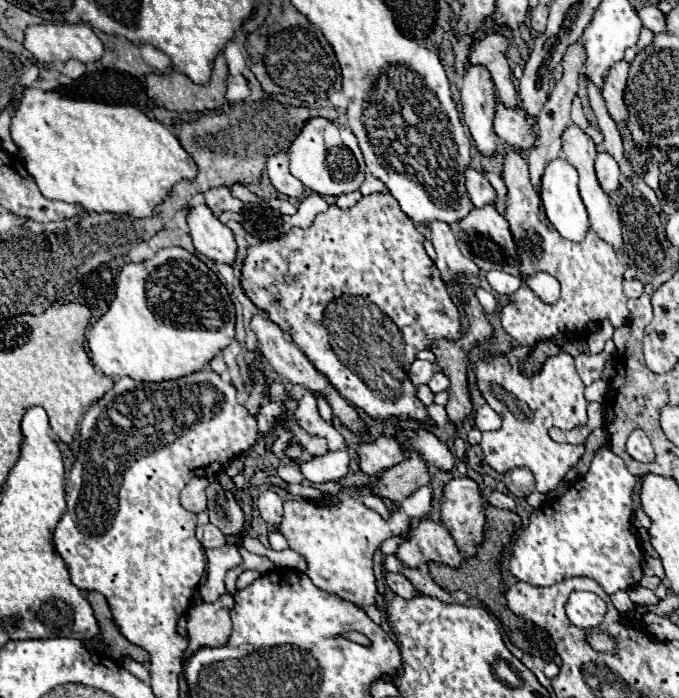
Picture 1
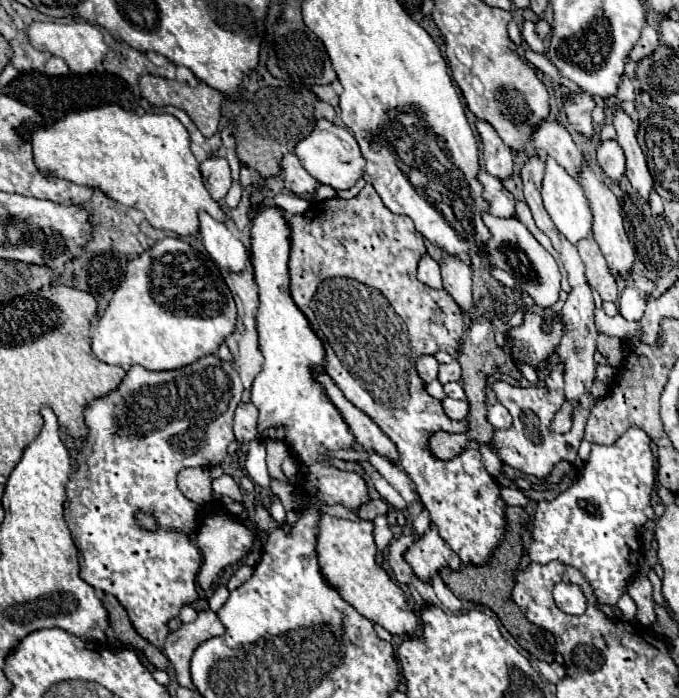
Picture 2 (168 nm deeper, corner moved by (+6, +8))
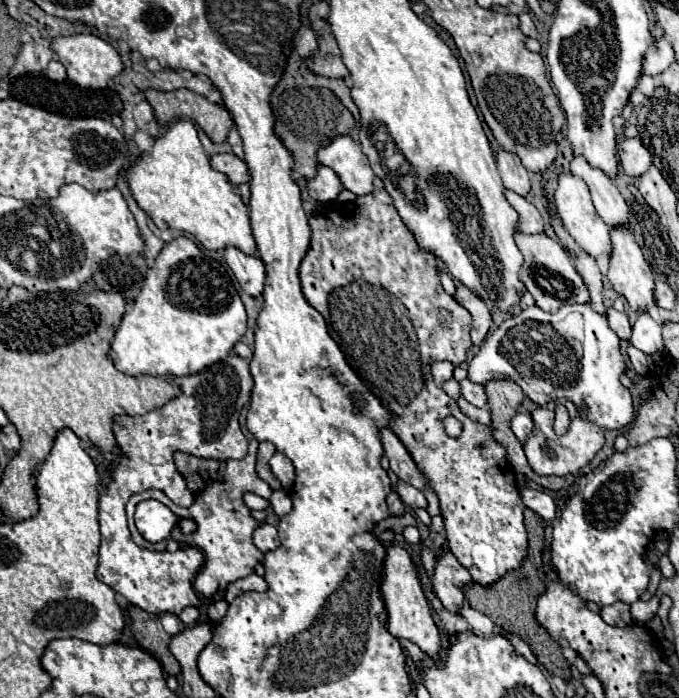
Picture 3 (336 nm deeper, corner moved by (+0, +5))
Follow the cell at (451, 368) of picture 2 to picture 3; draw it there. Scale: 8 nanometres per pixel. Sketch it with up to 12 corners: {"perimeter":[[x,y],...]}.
{"perimeter":[[522,307],[468,363],[602,431],[636,417],[606,315]]}

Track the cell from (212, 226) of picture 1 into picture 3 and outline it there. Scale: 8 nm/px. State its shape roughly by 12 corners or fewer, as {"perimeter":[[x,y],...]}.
{"perimeter":[[224,249],[242,291],[262,297],[264,263],[240,249]]}

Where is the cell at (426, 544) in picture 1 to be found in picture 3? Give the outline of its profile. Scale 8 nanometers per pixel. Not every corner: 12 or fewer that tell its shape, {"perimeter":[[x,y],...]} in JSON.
{"perimeter":[[440,555],[432,585],[442,605],[460,615],[470,573]]}

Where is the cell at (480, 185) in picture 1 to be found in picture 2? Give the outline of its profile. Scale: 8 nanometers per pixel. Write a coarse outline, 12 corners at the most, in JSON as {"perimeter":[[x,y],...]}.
{"perimeter":[[478,170],[482,198],[494,216],[514,216],[514,196],[502,182]]}

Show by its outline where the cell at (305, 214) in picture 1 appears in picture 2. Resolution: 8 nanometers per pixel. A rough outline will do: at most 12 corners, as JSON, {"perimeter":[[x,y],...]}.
{"perimeter":[[210,156],[200,164],[204,186],[224,200],[232,176],[226,158]]}

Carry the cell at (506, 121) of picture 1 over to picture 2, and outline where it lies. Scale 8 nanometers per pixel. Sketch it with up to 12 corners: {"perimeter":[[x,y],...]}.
{"perimeter":[[544,120],[528,136],[574,178],[584,156],[558,122]]}

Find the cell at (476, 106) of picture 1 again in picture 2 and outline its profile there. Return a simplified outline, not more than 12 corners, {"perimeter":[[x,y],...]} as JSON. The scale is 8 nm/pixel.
{"perimeter":[[476,118],[486,172],[506,178],[512,150],[490,122]]}

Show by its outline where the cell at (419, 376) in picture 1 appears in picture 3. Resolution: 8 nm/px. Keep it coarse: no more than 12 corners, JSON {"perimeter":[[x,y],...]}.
{"perimeter":[[436,361],[432,377],[438,387],[452,379],[454,365],[450,361]]}

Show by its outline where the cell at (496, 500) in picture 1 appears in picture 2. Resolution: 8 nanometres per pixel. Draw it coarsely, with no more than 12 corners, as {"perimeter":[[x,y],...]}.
{"perimeter":[[500,488],[508,506],[526,506],[530,500],[510,488]]}

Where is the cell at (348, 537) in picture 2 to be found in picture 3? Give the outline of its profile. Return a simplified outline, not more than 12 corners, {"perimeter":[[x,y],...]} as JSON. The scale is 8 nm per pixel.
{"perimeter":[[386,549],[382,595],[388,631],[440,659],[416,563]]}

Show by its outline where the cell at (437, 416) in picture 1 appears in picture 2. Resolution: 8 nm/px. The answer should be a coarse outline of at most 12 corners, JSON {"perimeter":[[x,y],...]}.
{"perimeter":[[442,400],[444,414],[452,420],[462,420],[468,414],[464,400]]}

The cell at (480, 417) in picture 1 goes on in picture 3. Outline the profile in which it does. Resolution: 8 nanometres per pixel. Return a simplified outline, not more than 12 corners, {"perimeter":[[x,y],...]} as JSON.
{"perimeter":[[528,413],[512,419],[514,435],[524,443],[534,431]]}

